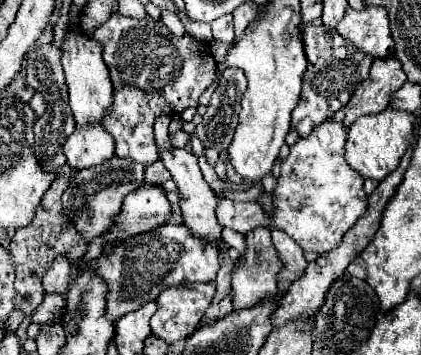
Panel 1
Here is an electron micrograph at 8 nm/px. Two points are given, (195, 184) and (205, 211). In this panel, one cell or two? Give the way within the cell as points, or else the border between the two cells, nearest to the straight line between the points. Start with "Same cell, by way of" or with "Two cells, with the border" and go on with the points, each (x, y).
Same cell, by way of (201, 198)

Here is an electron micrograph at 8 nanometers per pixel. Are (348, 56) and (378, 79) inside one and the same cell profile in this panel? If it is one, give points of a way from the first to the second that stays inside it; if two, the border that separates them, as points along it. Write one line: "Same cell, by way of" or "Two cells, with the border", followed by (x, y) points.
Two cells, with the border (331, 120), (342, 107), (348, 104), (360, 83), (363, 83), (368, 78), (373, 60)

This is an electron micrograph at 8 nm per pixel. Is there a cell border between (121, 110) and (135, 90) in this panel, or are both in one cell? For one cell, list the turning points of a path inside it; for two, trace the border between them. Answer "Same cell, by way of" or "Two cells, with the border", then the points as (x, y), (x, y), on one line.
Same cell, by way of (123, 109)

